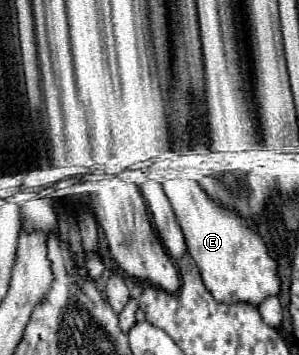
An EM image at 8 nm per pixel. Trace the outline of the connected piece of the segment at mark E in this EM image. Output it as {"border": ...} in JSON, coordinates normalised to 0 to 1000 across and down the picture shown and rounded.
{"border":[[[639,504],[559,510],[545,515],[545,532],[599,611],[625,707],[652,730],[679,797],[732,854],[833,854],[860,865],[893,837],[940,825],[926,735],[900,718],[873,662],[846,651],[799,600],[719,572],[659,510]]]}

